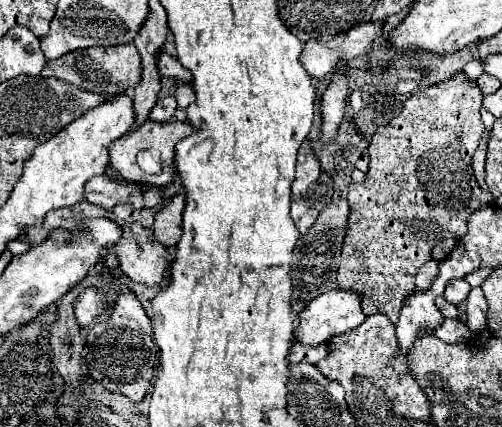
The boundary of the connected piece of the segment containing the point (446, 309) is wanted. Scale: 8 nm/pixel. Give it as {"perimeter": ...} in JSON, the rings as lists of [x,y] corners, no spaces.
{"perimeter":[[[436,297],[436,307],[440,309],[440,313],[442,313],[446,319],[448,319],[448,317],[454,317],[454,319],[456,319],[458,313],[460,313],[458,307],[452,305],[452,303],[448,303],[444,297]]]}

